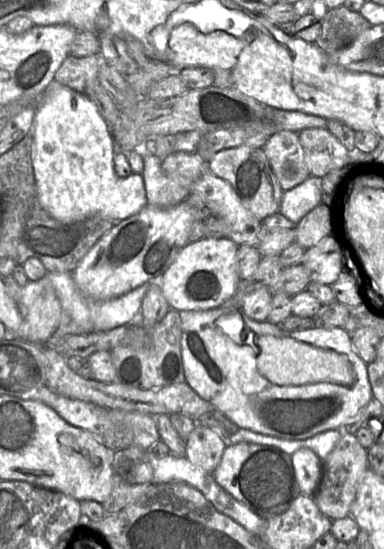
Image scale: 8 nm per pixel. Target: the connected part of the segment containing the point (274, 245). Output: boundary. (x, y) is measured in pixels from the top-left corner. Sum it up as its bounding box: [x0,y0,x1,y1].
[257,213,296,257]

